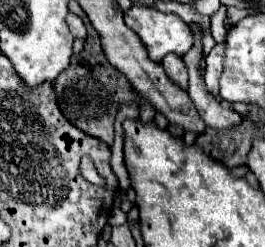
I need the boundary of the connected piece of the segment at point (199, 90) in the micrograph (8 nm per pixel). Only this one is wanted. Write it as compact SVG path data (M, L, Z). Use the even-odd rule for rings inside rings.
M191 24L193 36L195 36L195 46L183 56L183 60L187 62L189 68L189 98L193 100L199 116L203 118L203 122L211 128L231 128L235 124L241 122L241 116L235 110L227 110L219 104L217 98L213 98L203 82L203 76L199 74L199 58L203 56L203 42L201 42L201 26Z

